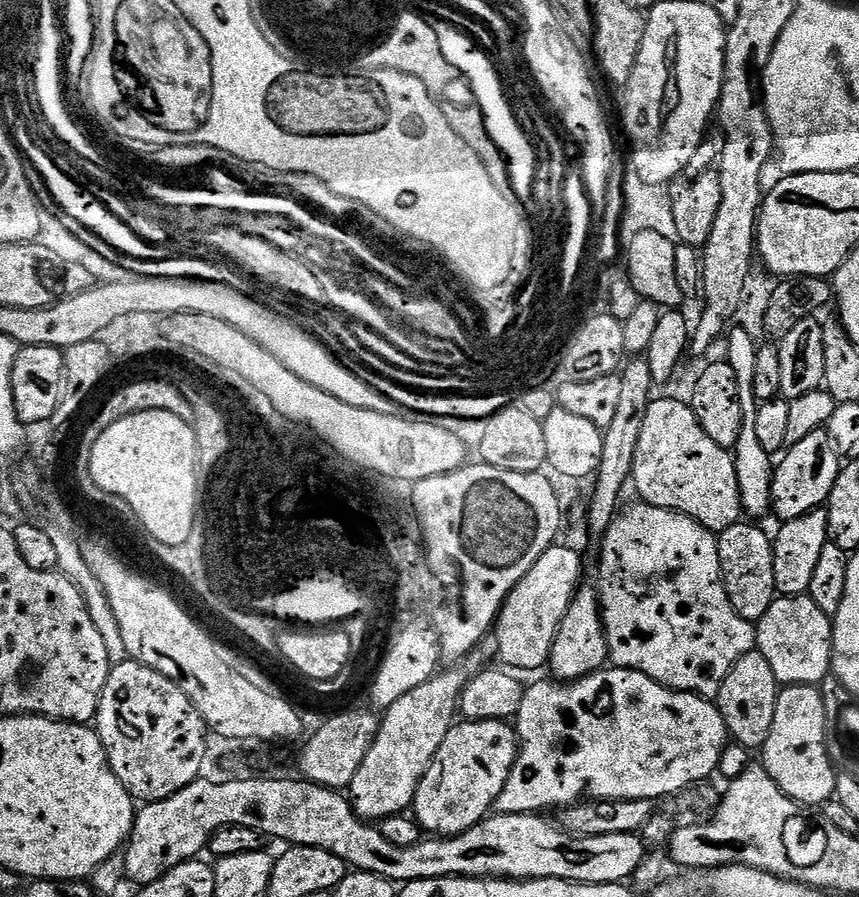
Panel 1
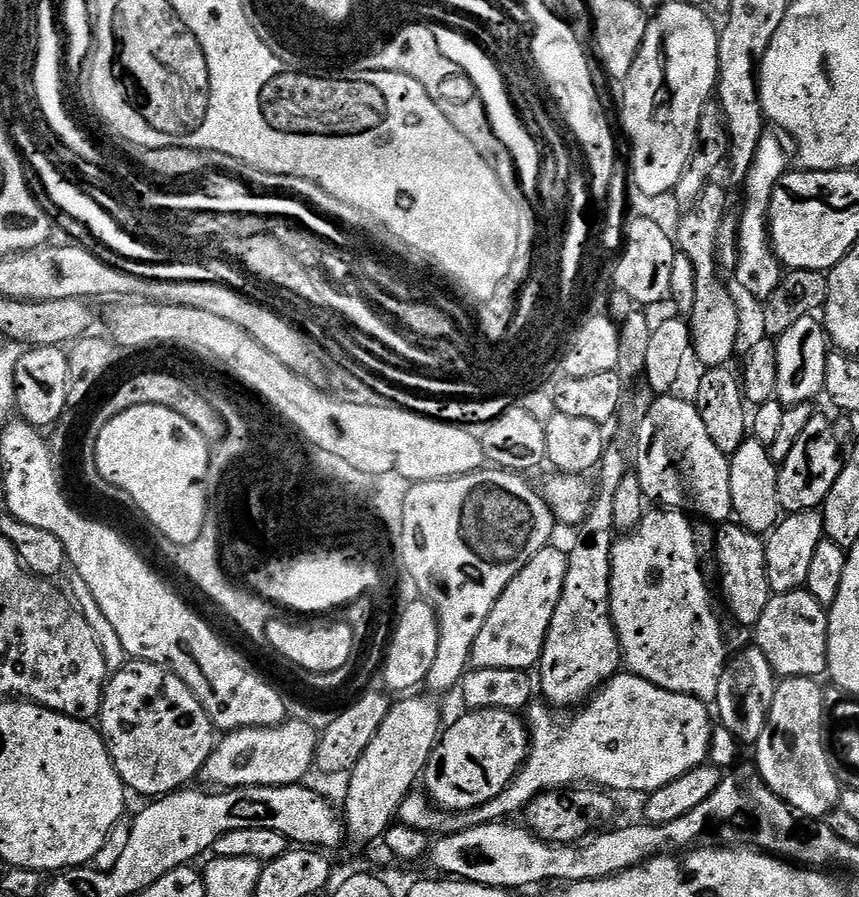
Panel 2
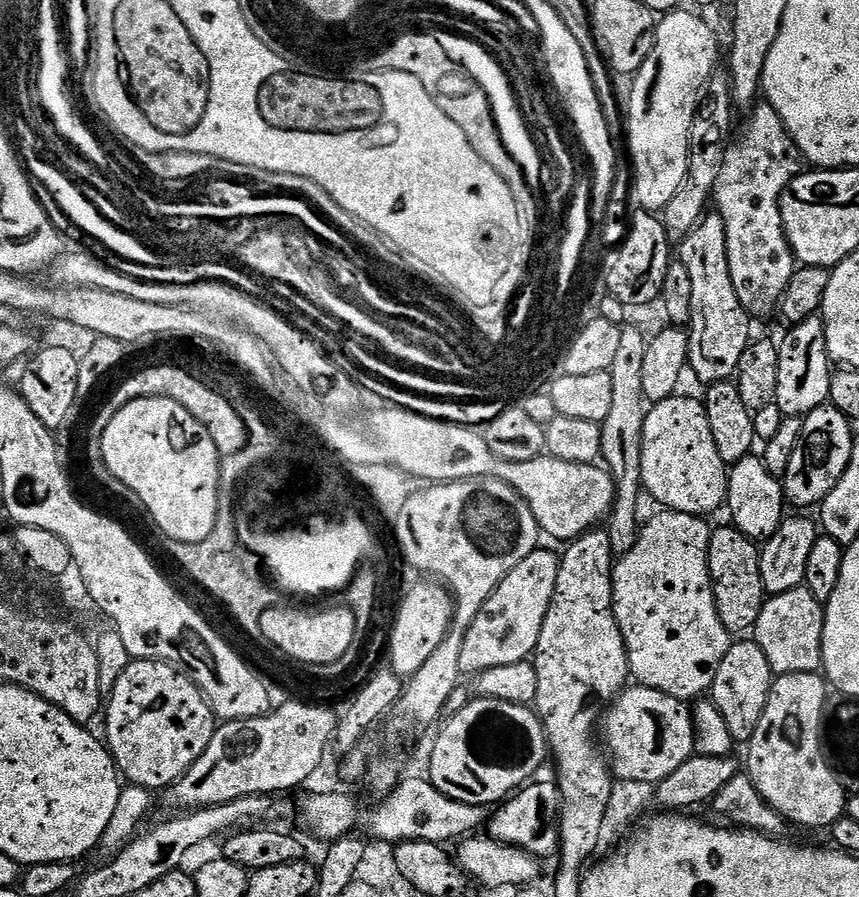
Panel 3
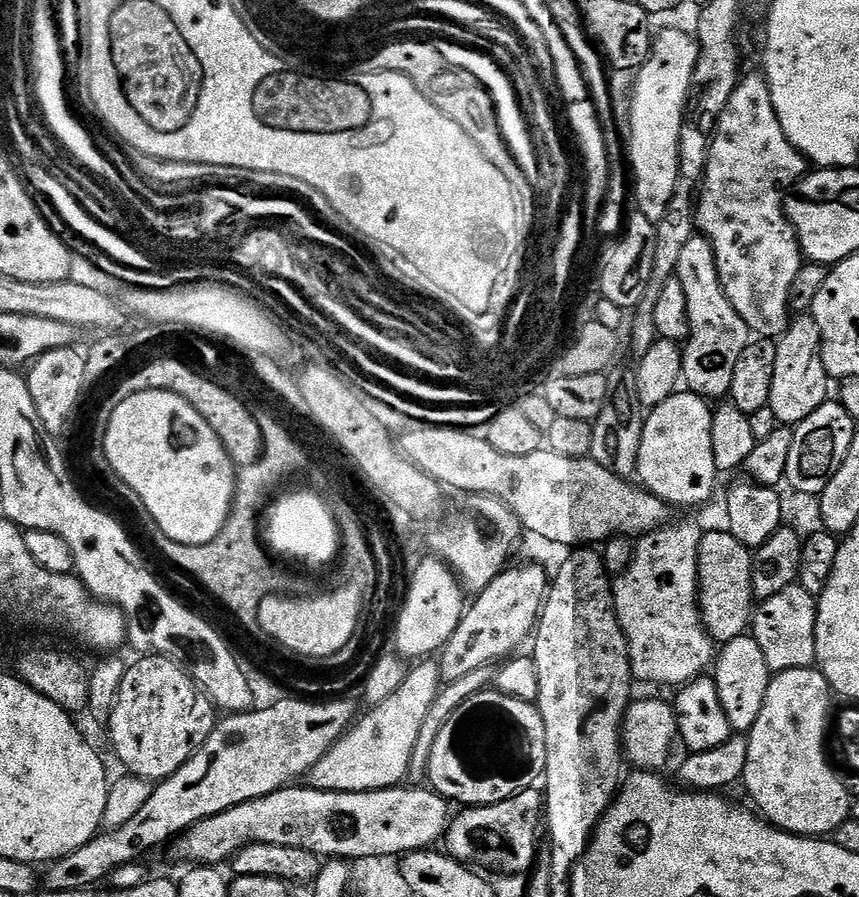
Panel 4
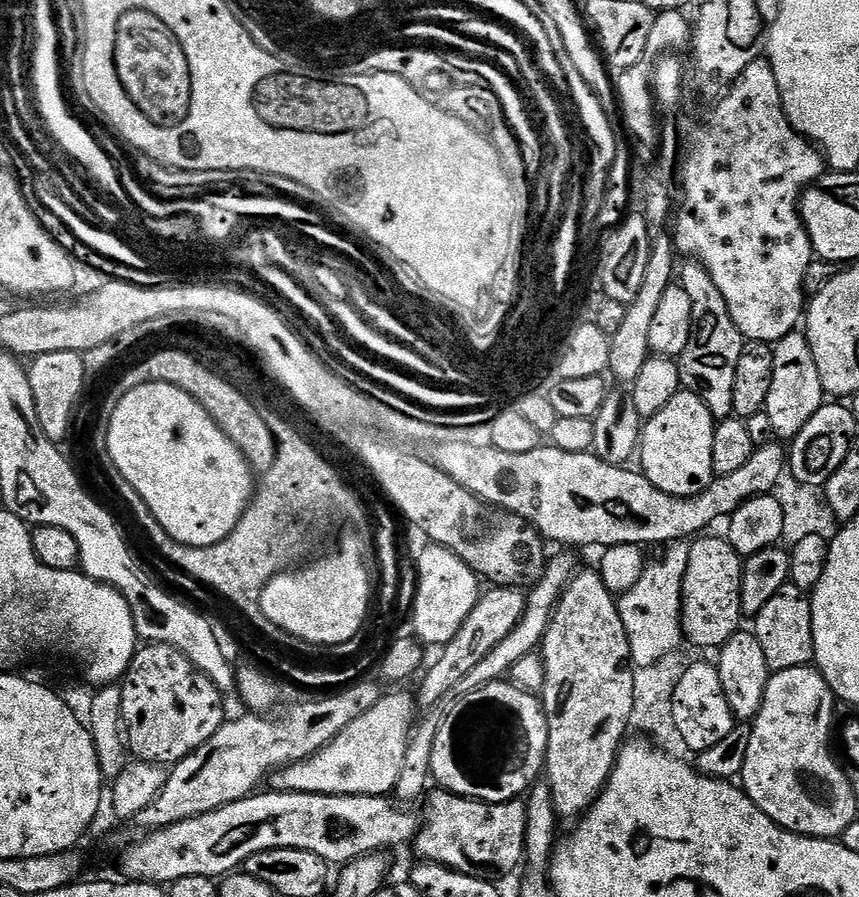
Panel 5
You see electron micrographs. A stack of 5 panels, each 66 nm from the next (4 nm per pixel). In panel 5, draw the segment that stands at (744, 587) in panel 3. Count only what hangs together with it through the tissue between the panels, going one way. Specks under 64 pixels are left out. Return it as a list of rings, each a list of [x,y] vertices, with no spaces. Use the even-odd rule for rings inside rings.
[[[704,534],[688,544],[686,578],[682,582],[682,610],[680,625],[685,641],[696,648],[718,650],[734,634],[741,631],[740,620],[745,619],[742,610],[742,574],[744,560],[737,554],[723,535]]]

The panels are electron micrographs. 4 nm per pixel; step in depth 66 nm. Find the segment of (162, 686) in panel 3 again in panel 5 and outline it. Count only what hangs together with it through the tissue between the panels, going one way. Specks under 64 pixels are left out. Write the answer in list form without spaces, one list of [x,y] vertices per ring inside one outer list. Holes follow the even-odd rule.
[[[145,643],[143,646],[137,647],[136,656],[130,662],[128,673],[125,674],[122,681],[122,728],[126,733],[127,747],[134,753],[135,759],[145,760],[147,764],[159,764],[161,766],[177,764],[179,760],[189,756],[198,746],[202,746],[207,742],[226,723],[223,699],[225,700],[225,697],[222,695],[220,689],[214,686],[214,682],[210,678],[206,678],[206,674],[202,674],[196,669],[179,650],[170,647],[168,644]]]

